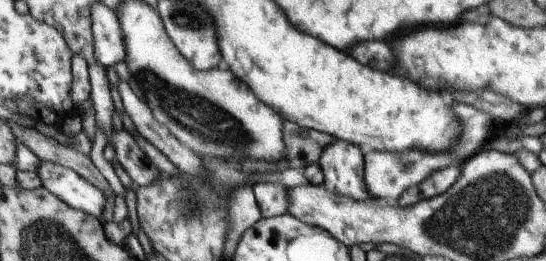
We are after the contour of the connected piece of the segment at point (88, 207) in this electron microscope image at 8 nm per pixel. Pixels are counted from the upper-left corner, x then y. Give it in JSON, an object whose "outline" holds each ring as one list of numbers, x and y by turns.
{"outline":[[41,161,36,172,41,178,41,186,49,190,56,198,98,220,102,218,106,198,99,188,84,180,83,176,50,161]]}

